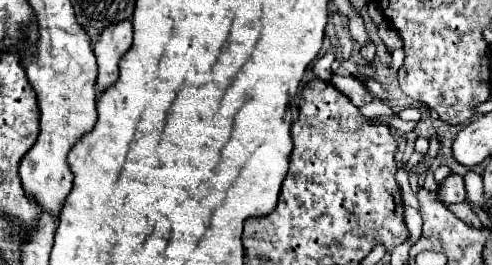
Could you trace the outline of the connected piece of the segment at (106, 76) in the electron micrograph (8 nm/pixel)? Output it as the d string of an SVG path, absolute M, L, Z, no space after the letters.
M119 21L115 25L109 25L97 39L93 51L97 57L97 89L103 91L107 85L113 85L119 77L117 61L129 51L133 41L133 27L131 21Z

